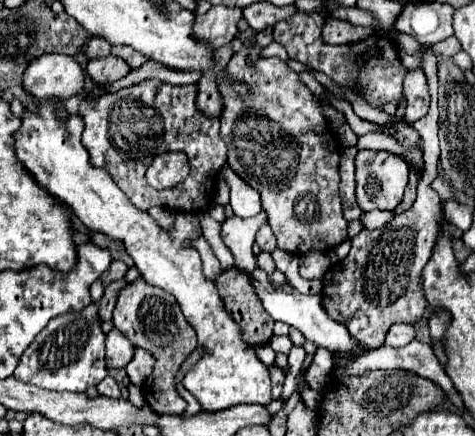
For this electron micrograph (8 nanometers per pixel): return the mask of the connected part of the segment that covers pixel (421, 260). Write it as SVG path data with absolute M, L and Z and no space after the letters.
M398 32L397 41L406 54L422 54L420 68L427 77L431 97L426 116L413 124L422 138L425 162L422 180L418 182L418 198L410 210L394 216L386 226L362 230L354 236L350 240L352 250L348 256L336 262L322 278L322 306L326 314L348 328L350 336L358 342L360 352L380 348L394 322L414 324L424 316L426 298L420 272L432 254L440 230L440 200L430 188L430 182L438 173L440 156L437 59L435 54L423 53L421 44L411 35Z

